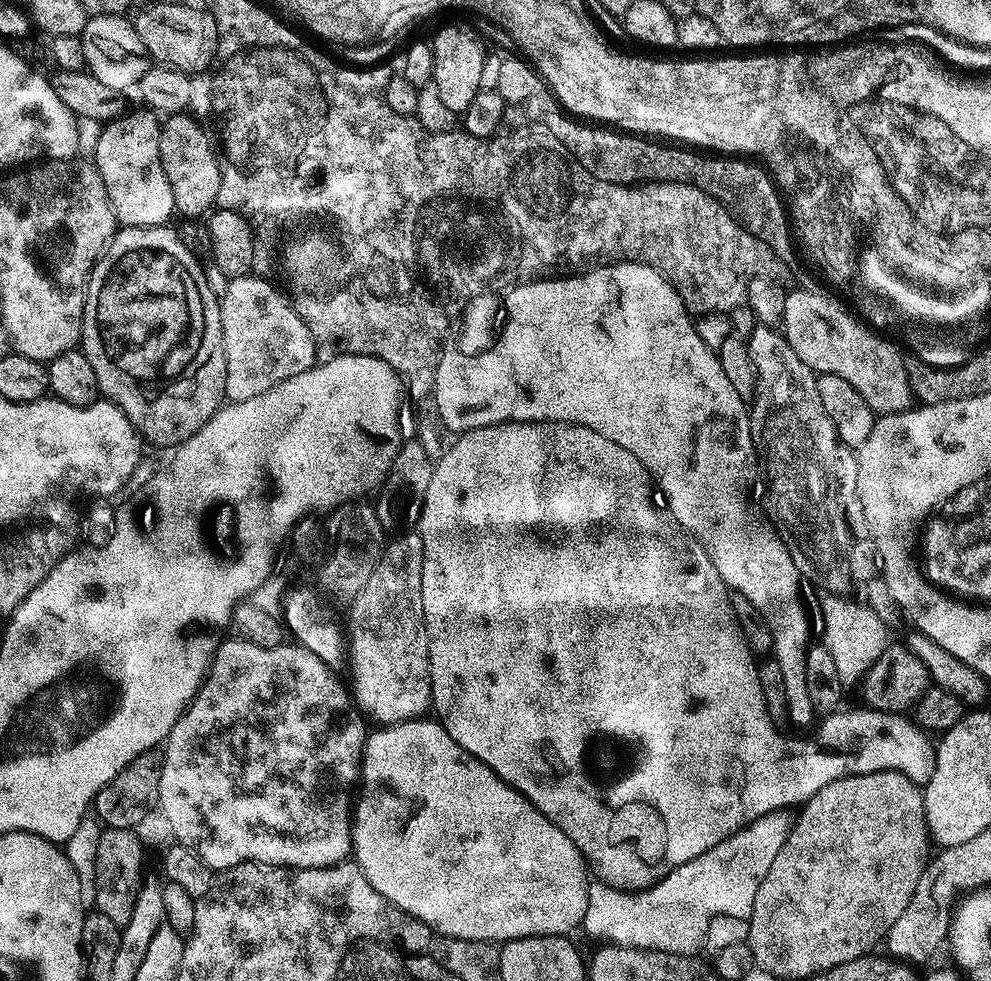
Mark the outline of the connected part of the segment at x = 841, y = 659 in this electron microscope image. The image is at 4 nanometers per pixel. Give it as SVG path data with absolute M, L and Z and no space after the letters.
M821 595L820 616L824 619L824 636L822 642L834 657L834 667L838 670L838 678L845 686L859 685L864 676L878 662L882 650L890 643L890 629L868 608L867 603L860 604L848 596Z

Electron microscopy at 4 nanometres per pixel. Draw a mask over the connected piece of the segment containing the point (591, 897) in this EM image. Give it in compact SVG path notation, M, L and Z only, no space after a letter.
M784 810L771 812L753 824L739 828L733 836L718 842L718 846L706 850L706 854L698 854L698 858L678 866L670 875L662 877L653 888L644 888L641 892L623 892L608 884L589 883L583 931L588 931L594 939L600 940L596 942L611 942L619 944L621 948L649 948L679 956L699 953L704 947L706 926L710 918L718 914L730 914L733 918L747 920L752 915L754 894L758 894L758 886L762 886L762 878L766 878L766 870L770 870L778 850L782 850L788 841L794 823L793 817L788 815Z

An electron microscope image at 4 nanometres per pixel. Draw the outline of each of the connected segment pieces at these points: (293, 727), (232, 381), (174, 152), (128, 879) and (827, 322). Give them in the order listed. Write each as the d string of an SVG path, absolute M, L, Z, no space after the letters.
M239 638L225 639L220 647L216 650L216 655L212 658L212 663L208 666L208 675L204 677L204 682L196 691L196 697L193 698L188 709L185 710L178 722L170 730L168 739L162 745L162 763L160 765L160 803L158 811L166 818L166 822L170 822L170 836L177 844L185 844L190 850L194 850L198 854L198 858L202 858L202 862L206 862L206 866L210 866L213 870L223 870L233 868L239 864L245 864L248 860L253 860L259 864L274 864L286 868L328 868L331 864L343 864L353 855L352 851L352 817L354 815L354 795L352 796L352 787L357 787L358 781L361 779L360 765L364 759L364 741L366 739L365 721L362 719L359 711L350 707L350 696L342 685L336 681L336 676L323 664L321 653L313 650L308 646L301 646L295 642L285 642L278 645L277 648L263 648L262 646L254 646L254 642L246 642Z
M255 274L237 276L229 279L224 288L224 294L219 297L218 311L222 322L222 342L226 354L226 386L224 395L231 403L246 402L246 398L254 398L283 380L294 378L317 363L316 343L306 330L302 318L292 309L291 303L282 295L269 280L262 280Z
M188 114L167 117L160 125L160 161L166 182L170 184L170 190L174 194L174 206L179 215L203 217L217 203L221 193L222 164L213 141L210 136L208 141L207 135L209 133L202 127L201 121Z
M105 827L98 838L94 908L118 926L125 926L130 922L131 915L134 914L135 900L145 883L144 851L146 848L139 835L130 828Z
M788 292L786 298L786 310L784 311L784 319L782 321L782 334L788 339L788 345L794 350L794 354L798 354L798 358L802 358L802 362L806 362L806 366L812 369L817 374L838 374L838 378L848 382L850 386L854 386L854 390L858 392L866 402L866 406L872 408L873 413L887 414L889 412L906 412L909 408L913 407L914 397L912 394L912 387L908 381L908 369L906 367L905 357L900 357L900 352L892 344L887 344L883 335L877 334L872 328L865 326L851 311L843 312L838 305L832 300L827 300L824 296L819 296L816 292Z

